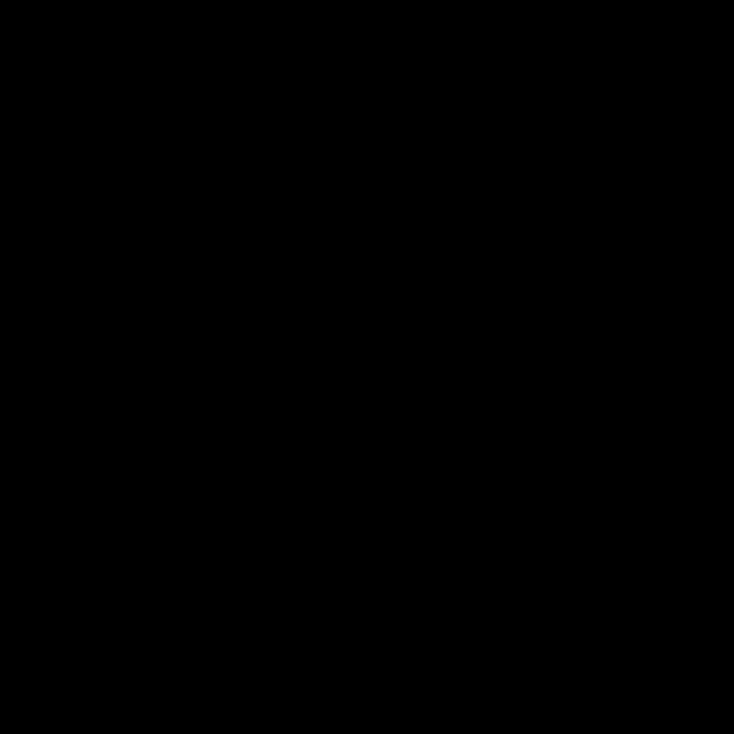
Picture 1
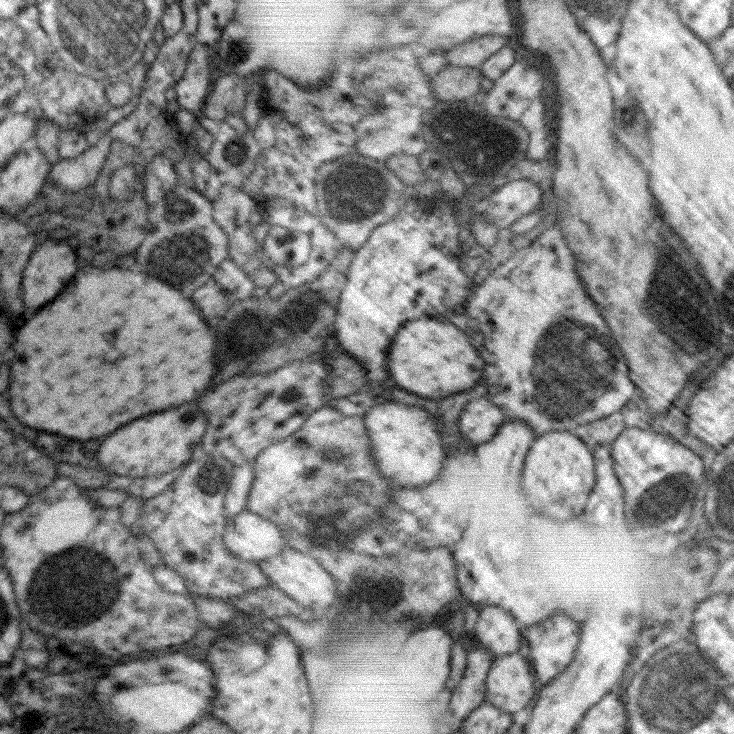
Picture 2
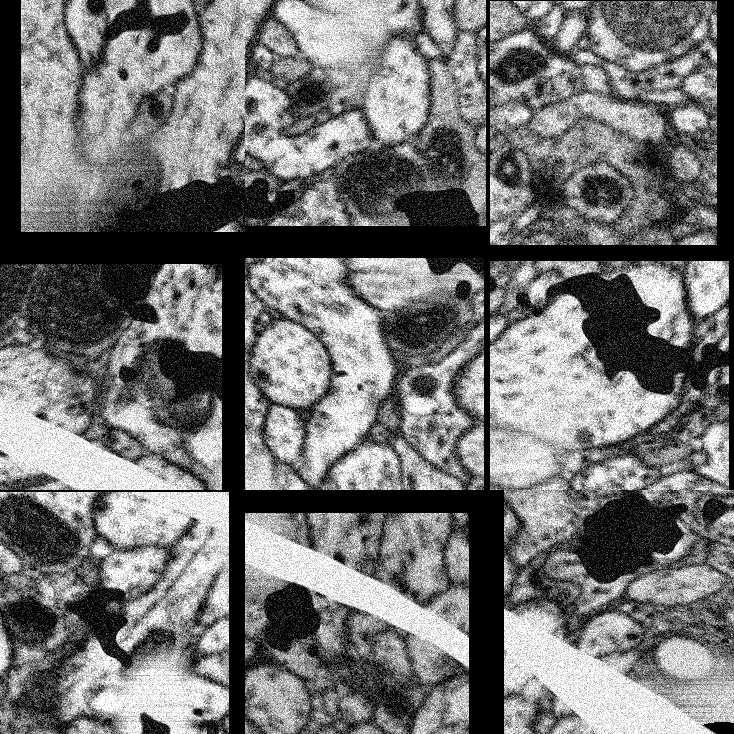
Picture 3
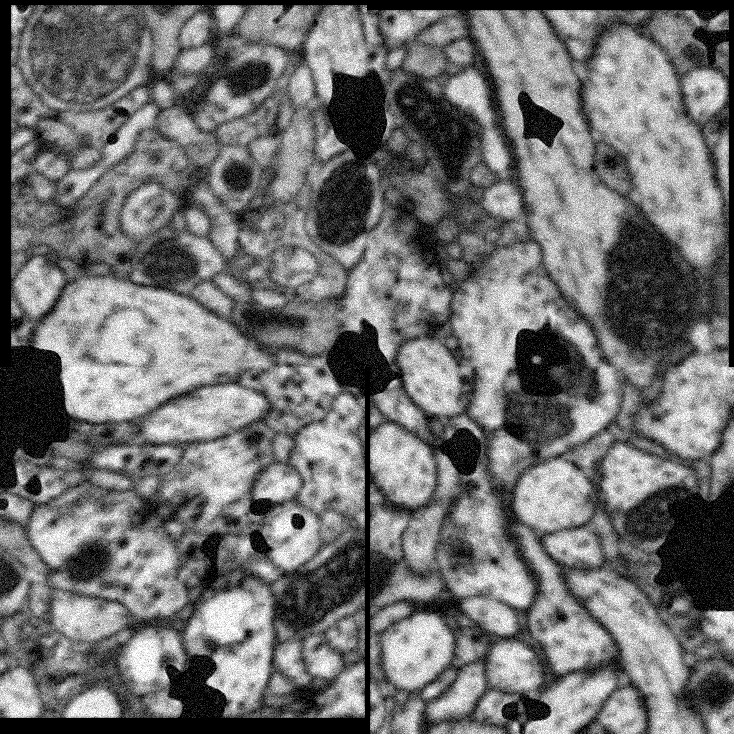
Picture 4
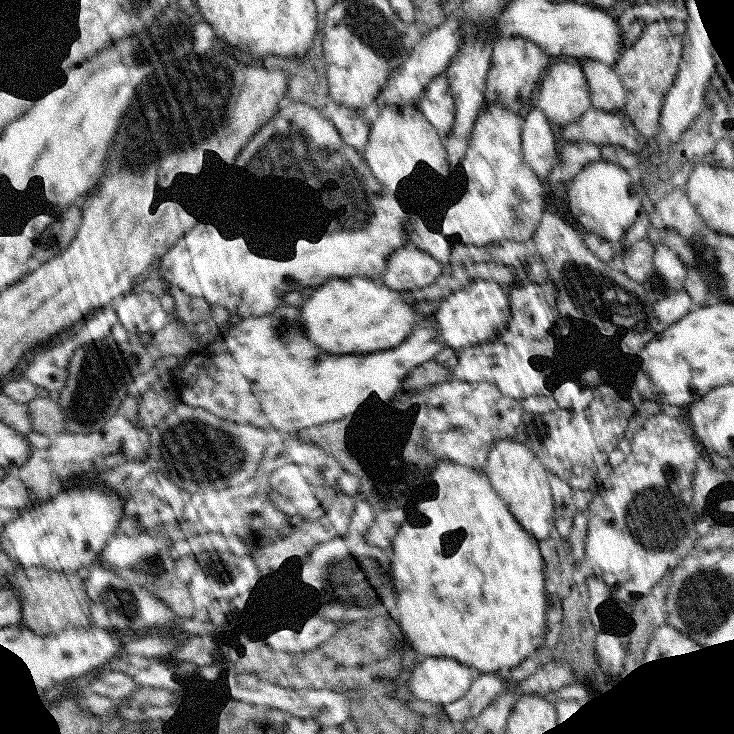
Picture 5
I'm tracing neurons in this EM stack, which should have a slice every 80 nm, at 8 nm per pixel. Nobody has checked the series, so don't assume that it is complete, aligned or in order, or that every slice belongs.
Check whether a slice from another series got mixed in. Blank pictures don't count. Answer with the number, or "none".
none

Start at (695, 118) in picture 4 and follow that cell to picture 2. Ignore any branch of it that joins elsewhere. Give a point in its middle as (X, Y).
(704, 7)

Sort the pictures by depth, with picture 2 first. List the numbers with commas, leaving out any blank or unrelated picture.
2, 5, 4, 3

